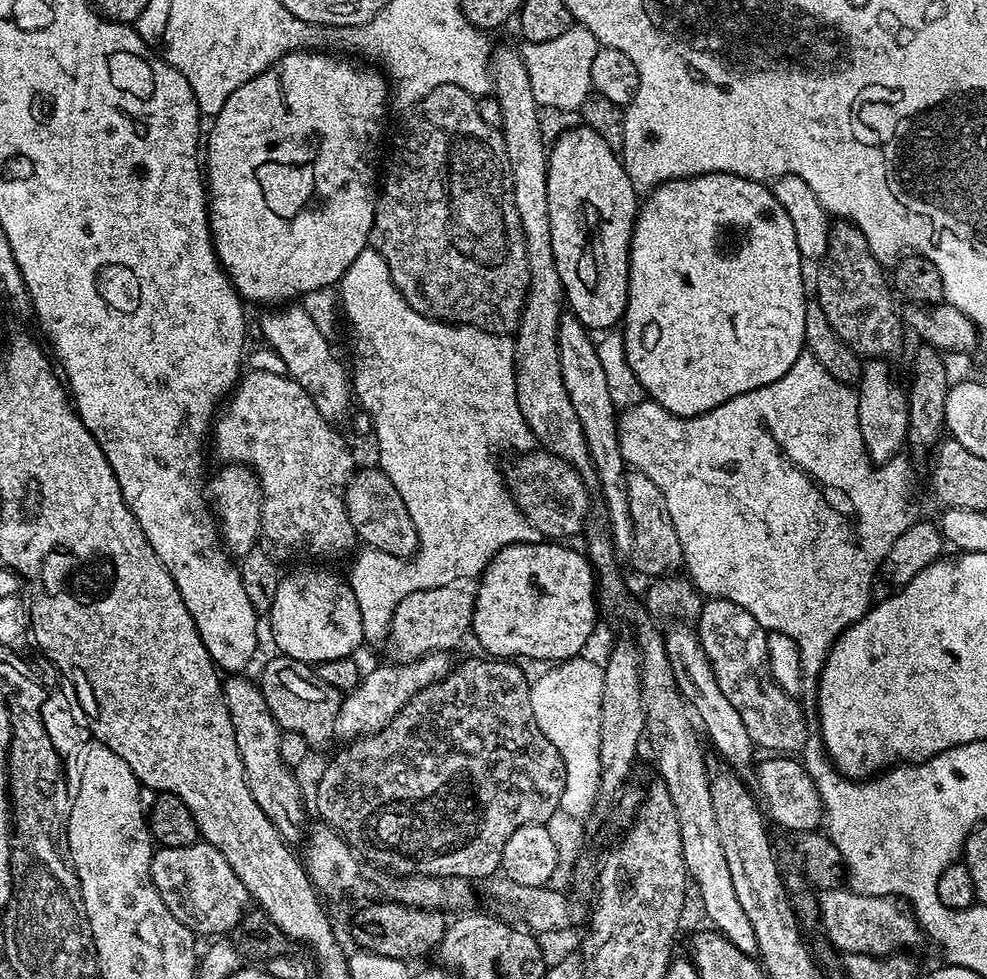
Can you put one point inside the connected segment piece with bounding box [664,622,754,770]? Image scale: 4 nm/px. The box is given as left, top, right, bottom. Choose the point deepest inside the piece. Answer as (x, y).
(693, 674)

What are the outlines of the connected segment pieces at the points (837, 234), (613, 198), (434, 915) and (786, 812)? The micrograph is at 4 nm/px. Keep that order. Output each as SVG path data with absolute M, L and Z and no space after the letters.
M837 219L830 230L826 254L817 268L820 269L816 272L814 300L822 306L822 314L826 314L838 338L842 338L842 342L852 347L861 358L894 355L904 340L906 328L901 313L900 316L896 313L889 277L880 269L883 268L881 261L870 250L862 232L847 220Z
M586 126L580 128L572 128L569 132L564 132L556 140L556 145L551 145L548 154L548 177L546 178L546 202L550 202L550 242L554 250L554 262L558 266L558 278L564 287L564 299L567 307L578 318L578 322L582 322L582 326L589 330L595 328L604 328L603 330L612 330L623 321L624 311L628 305L628 259L630 258L630 242L632 241L632 226L636 222L636 214L638 211L638 189L628 177L628 171L624 168L623 159L614 153L613 145L606 142L606 138L602 138L602 134L598 134L594 130L590 130Z
M368 902L352 920L352 940L357 949L412 962L427 952L435 953L446 934L449 921L435 908L415 908L395 902Z
M776 754L771 758L764 758L756 768L755 795L766 813L767 819L773 825L785 828L791 834L803 834L817 831L822 824L822 809L820 795L816 789L816 783L810 778L810 774L804 769L803 763L796 758L789 758L784 754Z

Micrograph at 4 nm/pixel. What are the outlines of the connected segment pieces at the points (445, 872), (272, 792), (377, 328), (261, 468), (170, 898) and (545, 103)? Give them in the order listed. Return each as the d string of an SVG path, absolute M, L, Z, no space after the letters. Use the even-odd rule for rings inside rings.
M483 658L484 660L464 660L455 665L452 671L446 674L446 678L442 678L438 682L434 682L430 686L426 686L426 690L422 690L418 694L414 694L414 698L410 698L410 702L406 702L406 706L402 706L402 710L398 710L398 714L388 723L381 732L374 732L371 736L356 738L351 741L352 744L345 752L340 752L328 765L324 768L324 773L320 776L320 781L316 784L316 812L321 816L323 823L327 827L335 828L336 832L344 840L348 841L351 848L355 848L357 856L361 861L367 862L381 870L387 870L389 873L398 876L439 876L441 878L459 878L461 881L469 882L468 880L487 881L489 878L495 877L500 872L500 863L502 862L502 850L506 846L506 841L510 839L510 834L514 834L514 830L518 830L527 824L548 824L551 821L552 815L557 815L560 812L560 799L562 798L562 790L566 786L566 766L562 762L562 754L558 754L558 750L550 742L550 738L546 738L546 734L538 734L538 722L532 720L532 707L530 706L530 676L527 676L522 669L519 668L519 663L513 662L508 658ZM522 732L532 736L532 740L528 740L526 750L522 750L520 746L524 744L520 740L518 744L518 734L522 738Z
M232 674L223 681L224 701L234 726L238 742L238 754L246 774L246 786L254 794L254 802L262 806L262 814L280 831L280 835L289 842L303 841L306 836L304 828L304 796L300 793L300 784L296 781L297 773L284 761L285 749L282 747L282 729L270 714L266 698L262 698L259 683L255 679L247 680L247 675Z
M369 246L350 262L346 274L338 285L340 302L343 315L348 315L348 320L352 323L352 332L357 336L356 357L350 364L350 387L355 399L360 400L359 406L368 414L374 437L376 436L376 448L380 451L380 461L378 467L380 471L386 473L390 482L394 482L394 490L402 494L402 502L406 502L406 510L410 510L410 518L414 518L414 530L418 530L419 549L415 556L403 560L394 554L379 552L373 548L364 546L355 553L356 561L352 564L352 576L350 583L354 590L354 598L358 598L358 610L362 610L362 630L365 641L382 641L389 635L389 624L395 608L414 591L426 591L434 587L446 587L448 583L455 582L456 579L466 578L471 580L479 577L484 567L490 563L506 546L511 544L539 544L542 537L534 526L530 526L528 519L512 500L512 495L508 492L508 485L502 472L496 469L496 455L504 452L507 448L513 448L516 454L524 454L533 447L534 437L530 426L522 418L522 410L518 410L518 398L516 397L516 346L512 336L499 336L493 332L483 332L477 328L471 328L465 324L446 324L443 320L431 320L422 314L418 314L402 298L402 294L397 290L396 283L392 281L390 270L375 248Z
M245 371L215 417L214 440L216 436L216 452L221 461L244 464L260 479L260 531L281 557L305 556L308 562L332 562L328 560L351 553L357 547L358 537L344 501L344 489L354 475L352 452L336 431L318 414L318 406L314 406L310 394L287 374Z
M203 840L184 847L157 847L153 851L151 860L151 880L162 902L166 903L166 908L170 910L174 918L200 936L203 934L222 936L229 933L239 925L250 904L248 891L231 869L230 862L226 861L217 847L210 846Z
M573 23L572 27L566 30L566 34L550 38L550 42L531 45L532 90L541 109L557 108L560 112L575 113L582 107L593 91L590 66L597 47L594 34L590 34L590 30L577 23Z

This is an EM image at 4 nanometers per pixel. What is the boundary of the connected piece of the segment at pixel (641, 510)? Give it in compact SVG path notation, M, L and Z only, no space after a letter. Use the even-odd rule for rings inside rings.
M635 470L627 473L626 502L630 506L630 522L634 530L634 546L630 563L647 578L659 578L672 573L681 567L684 555L678 542L678 530L674 530L674 522L670 518L670 510L666 506L666 498L644 472Z

